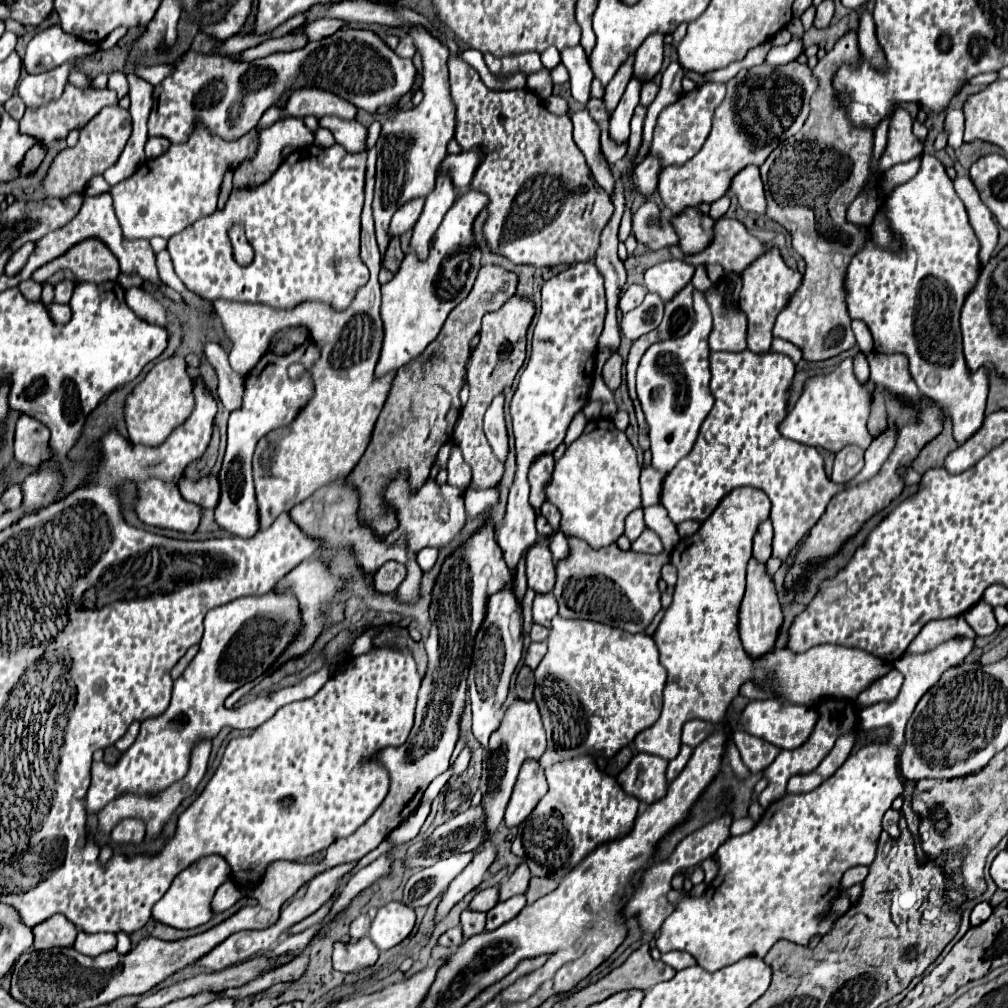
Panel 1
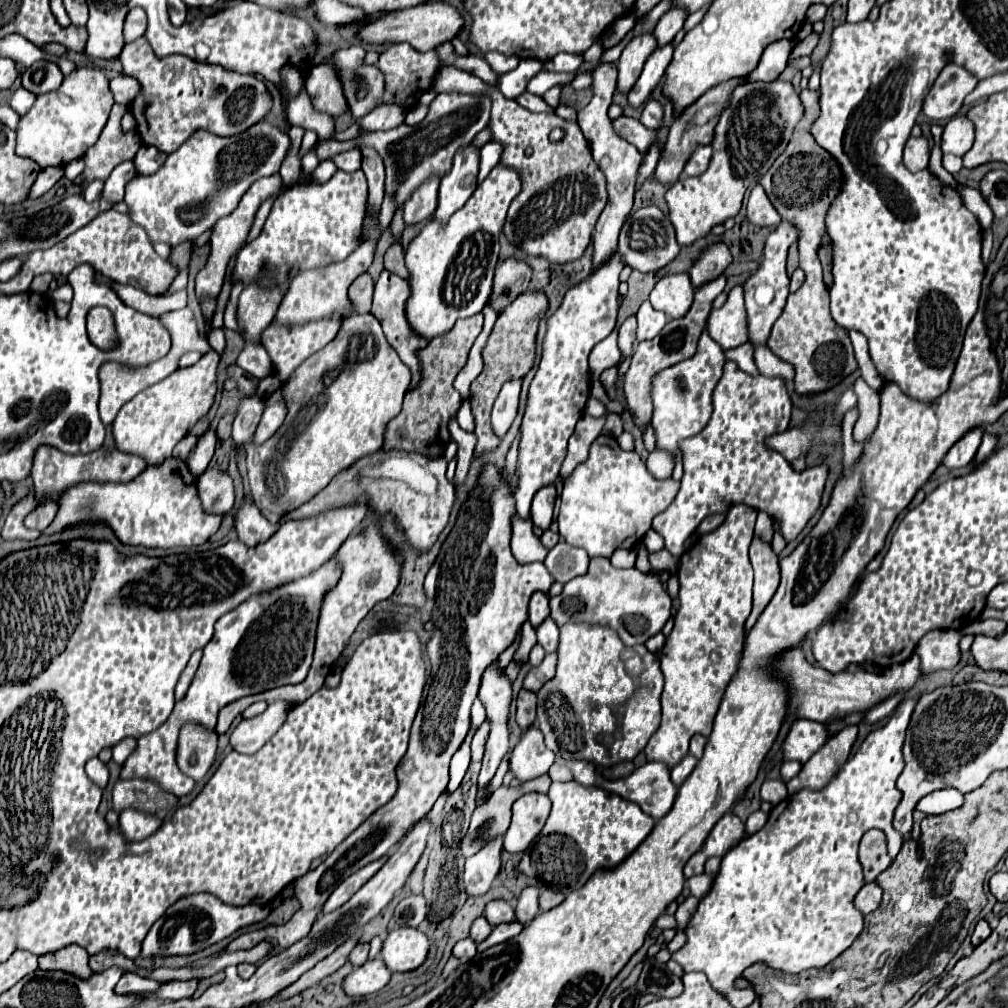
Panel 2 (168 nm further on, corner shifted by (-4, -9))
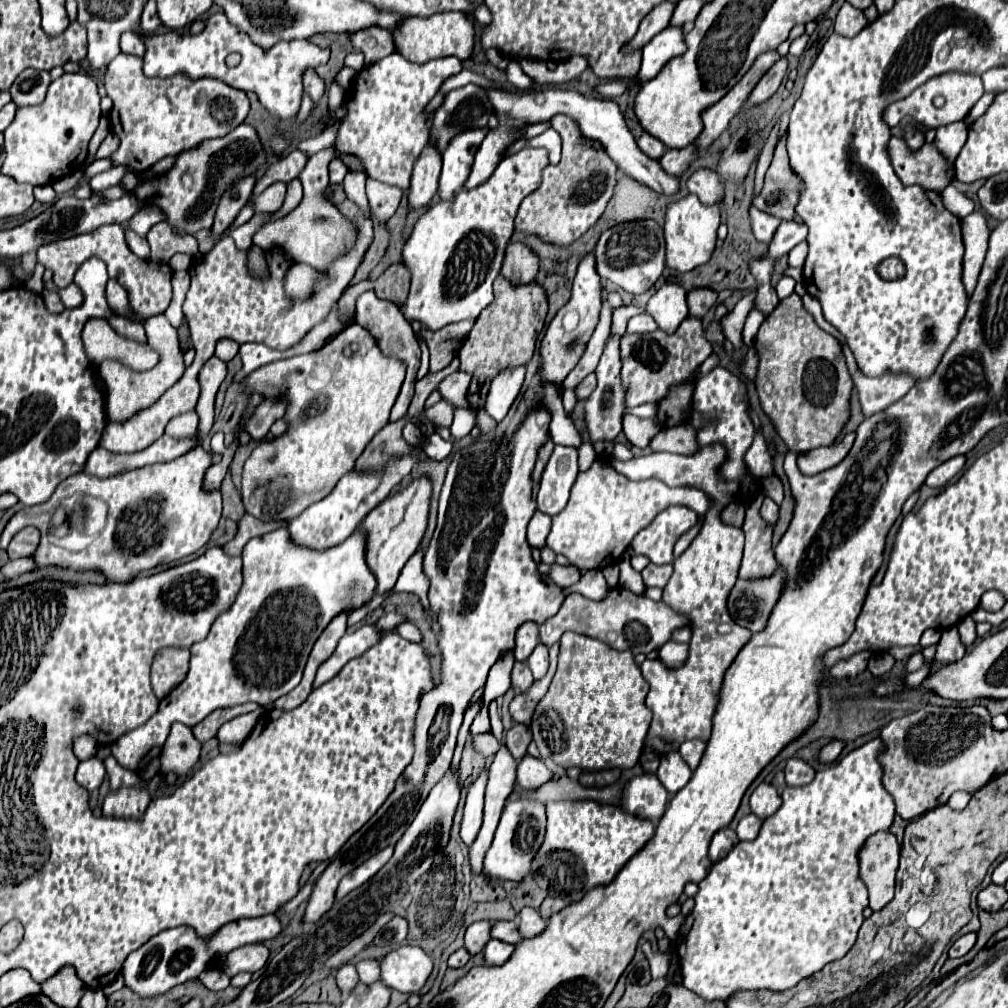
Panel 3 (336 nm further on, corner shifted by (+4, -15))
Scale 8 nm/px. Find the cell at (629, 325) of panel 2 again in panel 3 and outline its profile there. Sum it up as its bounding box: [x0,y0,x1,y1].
[586,337,624,441]

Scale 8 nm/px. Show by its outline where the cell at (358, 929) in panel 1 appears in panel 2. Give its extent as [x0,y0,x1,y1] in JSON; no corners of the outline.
[350,943,368,967]

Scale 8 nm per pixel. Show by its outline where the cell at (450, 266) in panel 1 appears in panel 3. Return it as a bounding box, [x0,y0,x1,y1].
[402,149,548,331]

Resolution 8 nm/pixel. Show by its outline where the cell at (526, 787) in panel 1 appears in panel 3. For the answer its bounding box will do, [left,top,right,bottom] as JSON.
[484,801,546,881]

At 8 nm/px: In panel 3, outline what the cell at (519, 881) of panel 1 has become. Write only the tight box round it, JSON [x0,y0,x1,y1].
[518,907,546,939]

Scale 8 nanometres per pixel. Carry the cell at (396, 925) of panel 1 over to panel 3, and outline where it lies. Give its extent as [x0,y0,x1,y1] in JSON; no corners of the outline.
[380,945,432,993]

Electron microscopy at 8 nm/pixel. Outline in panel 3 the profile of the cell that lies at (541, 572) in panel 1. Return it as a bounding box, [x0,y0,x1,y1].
[514,621,538,661]

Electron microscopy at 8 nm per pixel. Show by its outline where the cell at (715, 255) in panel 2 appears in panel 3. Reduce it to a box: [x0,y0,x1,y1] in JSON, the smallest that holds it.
[686,287,718,319]

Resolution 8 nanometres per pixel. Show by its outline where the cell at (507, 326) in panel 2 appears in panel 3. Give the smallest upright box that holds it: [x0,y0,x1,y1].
[458,277,548,433]

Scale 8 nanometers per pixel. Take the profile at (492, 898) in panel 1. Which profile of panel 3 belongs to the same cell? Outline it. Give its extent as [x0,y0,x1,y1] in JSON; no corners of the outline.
[490,921,522,945]

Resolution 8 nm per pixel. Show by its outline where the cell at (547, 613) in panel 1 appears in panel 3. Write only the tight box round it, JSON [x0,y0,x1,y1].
[528,643,548,679]

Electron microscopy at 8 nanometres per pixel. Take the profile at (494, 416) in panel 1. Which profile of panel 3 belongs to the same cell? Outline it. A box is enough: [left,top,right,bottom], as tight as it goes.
[486,367,524,421]

